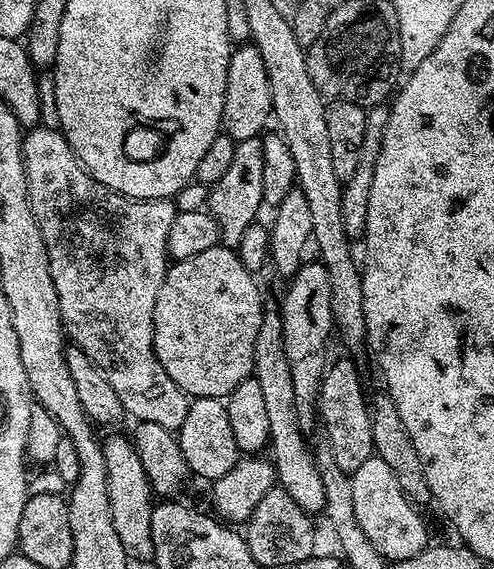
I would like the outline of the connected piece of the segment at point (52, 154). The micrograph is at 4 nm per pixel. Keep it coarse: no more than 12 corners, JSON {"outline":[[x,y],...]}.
{"outline":[[21,138],[61,324],[126,414],[174,431],[153,312],[173,199]]}

